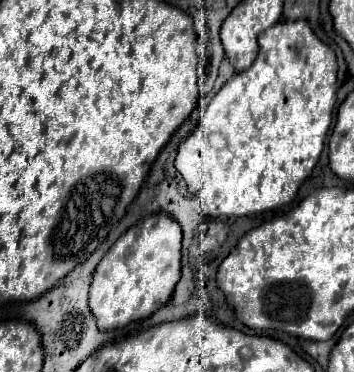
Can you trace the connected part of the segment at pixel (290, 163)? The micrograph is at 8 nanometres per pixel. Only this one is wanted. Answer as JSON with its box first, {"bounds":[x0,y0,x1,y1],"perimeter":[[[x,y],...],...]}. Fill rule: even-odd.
{"bounds":[174,21,338,217],"perimeter":[[[306,21],[276,23],[258,37],[258,45],[260,51],[250,69],[224,83],[210,99],[198,129],[178,147],[174,165],[200,201],[202,215],[208,217],[242,217],[290,203],[324,149],[336,101],[338,63],[334,51],[312,33]]]}

